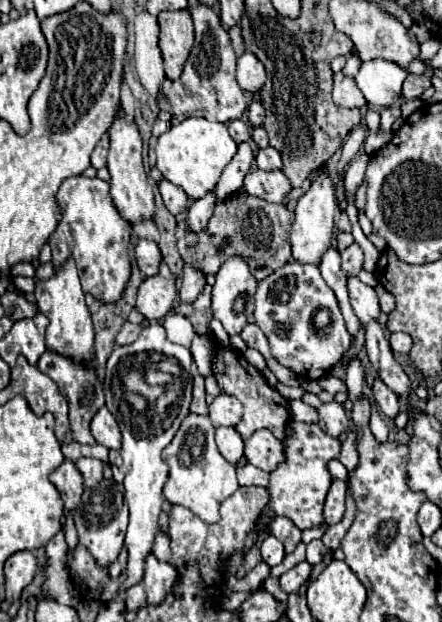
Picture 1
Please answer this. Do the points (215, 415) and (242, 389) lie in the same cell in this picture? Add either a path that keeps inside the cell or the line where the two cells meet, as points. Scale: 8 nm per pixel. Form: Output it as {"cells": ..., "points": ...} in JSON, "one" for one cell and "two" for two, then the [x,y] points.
{"cells":"two","points":[[221,391],[238,398],[244,407],[242,419],[235,427]]}

